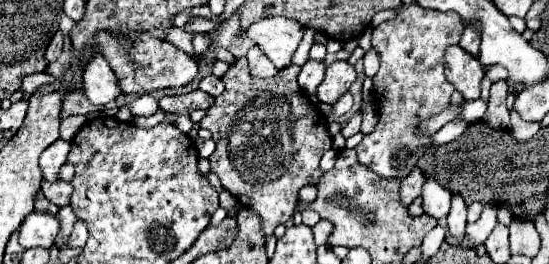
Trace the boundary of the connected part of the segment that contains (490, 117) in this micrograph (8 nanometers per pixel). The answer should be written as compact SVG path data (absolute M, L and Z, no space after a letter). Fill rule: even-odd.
M505 81L493 83L487 113L483 115L483 121L487 121L493 129L507 129L509 125L509 109L505 107L505 97L507 97L507 83Z

